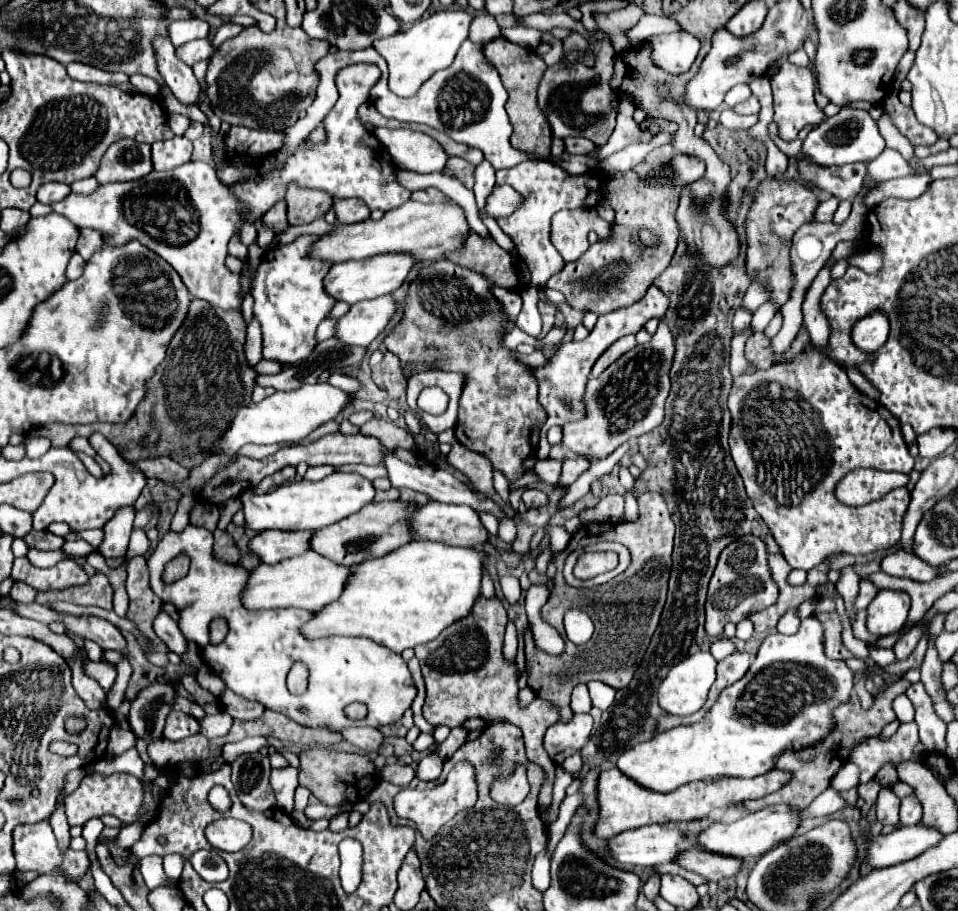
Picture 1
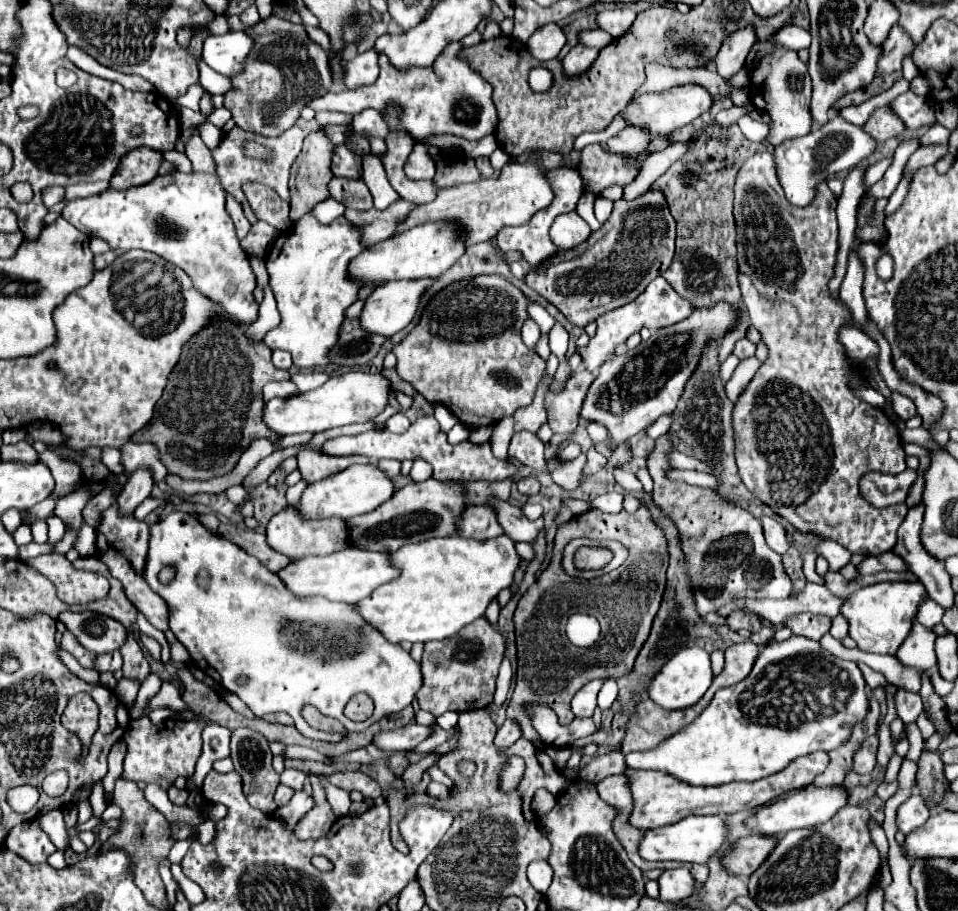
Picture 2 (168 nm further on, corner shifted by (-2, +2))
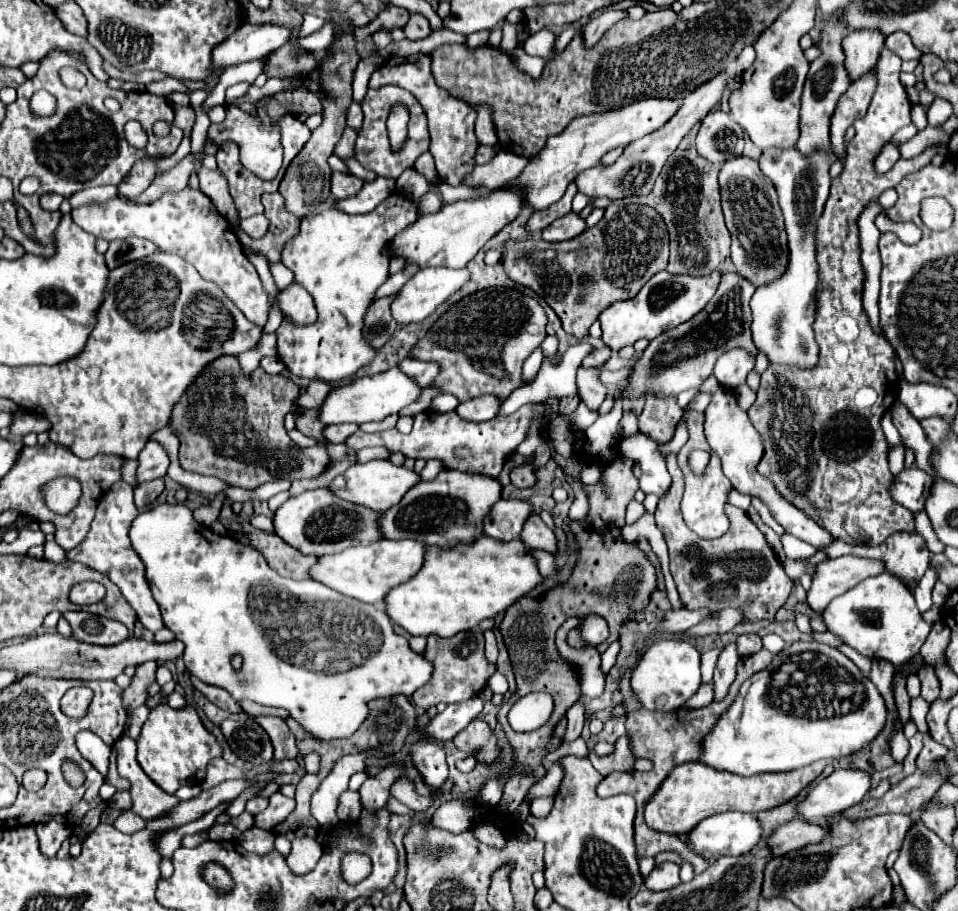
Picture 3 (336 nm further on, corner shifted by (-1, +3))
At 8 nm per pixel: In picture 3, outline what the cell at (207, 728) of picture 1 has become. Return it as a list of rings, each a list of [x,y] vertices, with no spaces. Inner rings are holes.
[[[160,704],[154,708],[142,726],[142,734],[138,738],[138,762],[142,770],[168,794],[174,794],[180,786],[198,786],[204,782],[206,766],[210,760],[222,756],[222,746],[206,730],[196,708],[186,704],[184,708],[170,708]]]

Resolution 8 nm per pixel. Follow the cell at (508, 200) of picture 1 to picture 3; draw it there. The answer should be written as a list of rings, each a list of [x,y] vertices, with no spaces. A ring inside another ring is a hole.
[[[650,98],[650,100],[642,100],[642,102],[636,102],[636,104],[618,108],[618,110],[578,116],[566,126],[566,130],[562,134],[548,138],[544,150],[538,156],[534,156],[528,162],[528,166],[524,168],[524,172],[512,182],[530,182],[530,198],[526,198],[526,204],[532,206],[534,210],[550,206],[564,196],[568,184],[580,172],[584,172],[592,166],[598,166],[600,158],[608,150],[626,146],[638,138],[662,128],[674,116],[678,106],[680,106],[680,100]]]

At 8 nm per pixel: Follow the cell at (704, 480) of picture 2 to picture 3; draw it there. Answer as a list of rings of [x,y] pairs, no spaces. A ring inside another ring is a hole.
[[[732,488],[728,493],[728,502],[744,511],[747,511],[751,505],[751,498]]]

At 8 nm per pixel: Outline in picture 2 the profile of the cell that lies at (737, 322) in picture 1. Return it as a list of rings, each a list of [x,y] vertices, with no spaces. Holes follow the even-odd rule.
[[[733,355],[728,356],[728,358],[721,364],[720,370],[719,370],[719,376],[721,377],[721,381],[723,381],[723,385],[727,383],[727,381],[730,379],[731,375],[733,374],[733,371],[739,364],[739,359]]]

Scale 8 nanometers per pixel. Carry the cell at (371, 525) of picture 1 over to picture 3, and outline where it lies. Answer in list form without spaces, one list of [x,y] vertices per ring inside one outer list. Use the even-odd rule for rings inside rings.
[[[444,470],[430,482],[418,482],[402,502],[382,514],[380,530],[384,538],[424,540],[428,546],[452,548],[456,544],[470,544],[484,534],[484,518],[490,508],[502,498],[502,484],[498,478],[484,474],[466,474],[458,470]]]

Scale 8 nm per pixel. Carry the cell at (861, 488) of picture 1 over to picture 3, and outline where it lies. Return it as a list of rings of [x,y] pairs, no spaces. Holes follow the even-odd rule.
[[[906,468],[900,472],[900,476],[894,478],[894,486],[890,490],[898,504],[906,506],[910,512],[916,514],[924,510],[924,502],[930,494],[932,484],[934,484],[934,478],[924,470]]]

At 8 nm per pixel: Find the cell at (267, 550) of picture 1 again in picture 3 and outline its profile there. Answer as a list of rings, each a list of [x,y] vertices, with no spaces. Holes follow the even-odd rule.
[[[316,488],[288,498],[288,502],[280,506],[274,514],[274,528],[284,542],[290,542],[290,546],[302,550],[302,554],[314,554],[314,556],[338,554],[356,544],[374,544],[382,540],[380,512],[342,500],[330,488]],[[322,550],[336,550],[336,552],[322,552]]]

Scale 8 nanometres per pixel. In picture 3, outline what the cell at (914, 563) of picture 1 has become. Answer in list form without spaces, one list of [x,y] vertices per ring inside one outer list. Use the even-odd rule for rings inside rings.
[[[856,556],[826,558],[816,566],[812,586],[806,592],[806,602],[816,614],[822,614],[836,596],[852,590],[858,582],[878,574],[882,574],[882,562],[870,562],[868,558]]]

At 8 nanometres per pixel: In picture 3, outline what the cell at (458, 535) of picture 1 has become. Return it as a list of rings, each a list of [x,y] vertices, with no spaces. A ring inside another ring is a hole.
[[[500,500],[494,504],[490,518],[486,520],[484,534],[502,542],[520,536],[524,522],[534,514],[534,506],[526,500]]]

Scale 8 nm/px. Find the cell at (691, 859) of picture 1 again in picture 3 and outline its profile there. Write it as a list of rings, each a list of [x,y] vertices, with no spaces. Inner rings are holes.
[[[796,818],[788,824],[782,824],[774,830],[774,834],[768,838],[770,850],[774,850],[774,856],[786,854],[792,850],[800,850],[804,846],[820,844],[828,836],[828,828],[820,826],[814,820],[802,820]]]

